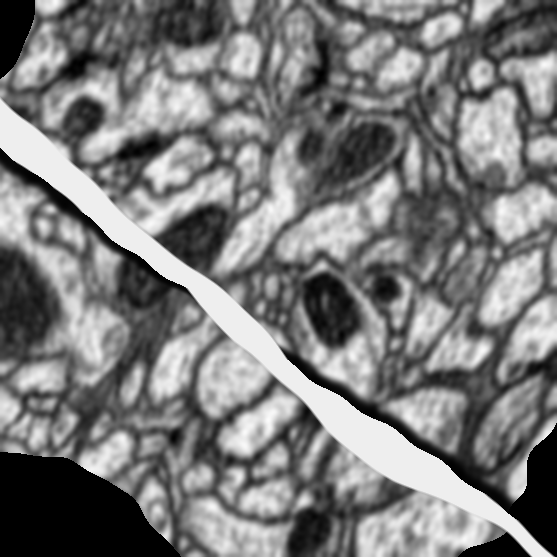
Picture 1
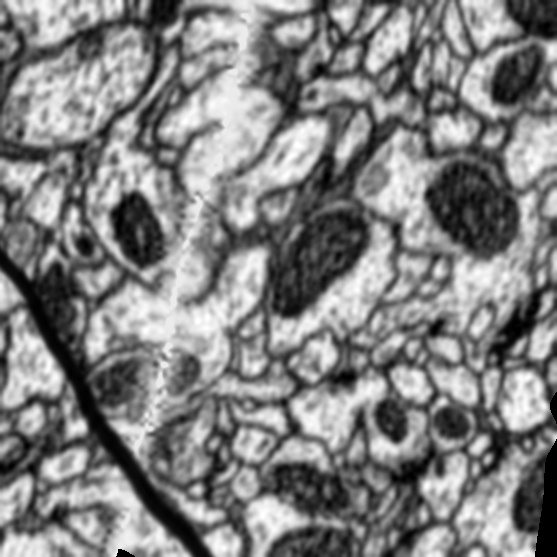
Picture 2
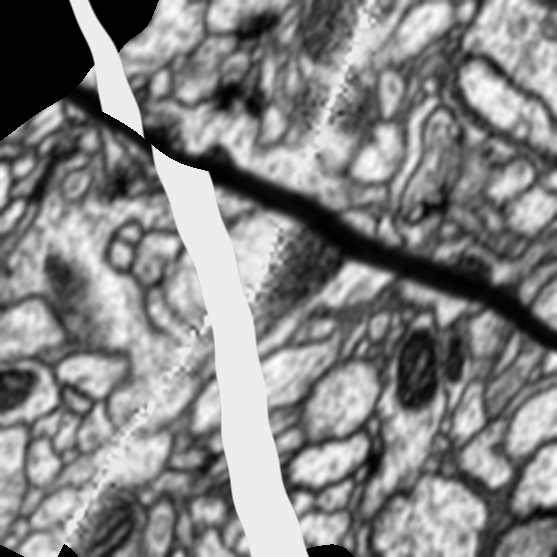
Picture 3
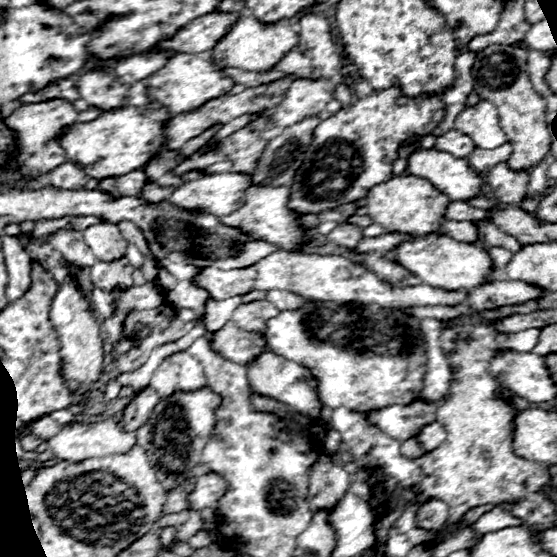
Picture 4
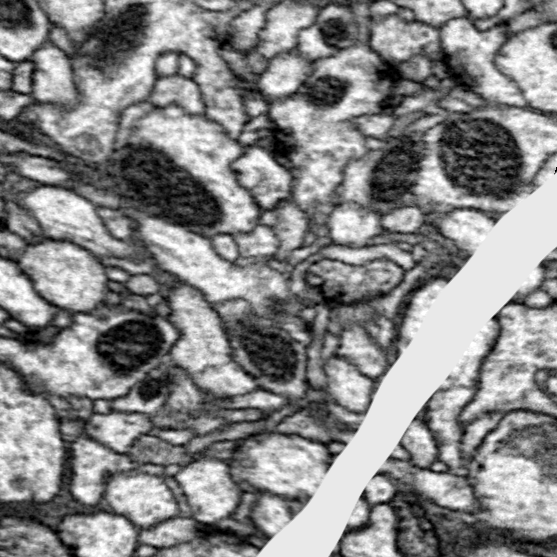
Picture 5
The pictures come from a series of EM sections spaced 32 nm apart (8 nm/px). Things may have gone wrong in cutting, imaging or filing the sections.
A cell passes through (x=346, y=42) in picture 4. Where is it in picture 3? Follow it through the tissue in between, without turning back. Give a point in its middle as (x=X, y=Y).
(x=437, y=529)

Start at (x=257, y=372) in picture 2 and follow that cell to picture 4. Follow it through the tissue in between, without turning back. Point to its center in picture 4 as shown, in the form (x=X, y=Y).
(x=249, y=316)

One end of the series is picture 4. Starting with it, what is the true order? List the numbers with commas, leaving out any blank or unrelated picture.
4, 3, 5, 1, 2

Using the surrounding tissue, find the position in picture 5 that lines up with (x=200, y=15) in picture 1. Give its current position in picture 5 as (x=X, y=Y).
(x=399, y=179)

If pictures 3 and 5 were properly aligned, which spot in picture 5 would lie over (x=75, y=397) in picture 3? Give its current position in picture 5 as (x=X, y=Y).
(x=27, y=75)

